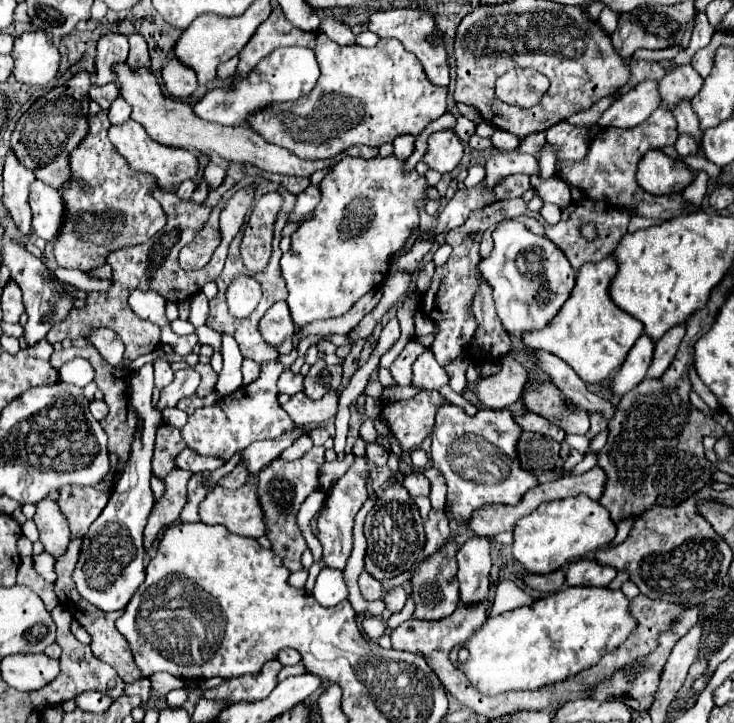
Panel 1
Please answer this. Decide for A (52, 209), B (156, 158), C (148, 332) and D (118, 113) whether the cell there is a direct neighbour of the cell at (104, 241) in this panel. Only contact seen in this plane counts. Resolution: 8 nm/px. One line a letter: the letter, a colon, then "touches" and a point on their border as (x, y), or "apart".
A: touches (63, 214)
B: touches (128, 160)
C: touches (155, 233)
D: touches (108, 118)

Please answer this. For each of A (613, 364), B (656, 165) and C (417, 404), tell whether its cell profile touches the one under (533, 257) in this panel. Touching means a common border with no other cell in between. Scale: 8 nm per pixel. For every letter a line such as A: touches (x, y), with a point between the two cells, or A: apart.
A: touches (557, 311)
B: apart
C: apart

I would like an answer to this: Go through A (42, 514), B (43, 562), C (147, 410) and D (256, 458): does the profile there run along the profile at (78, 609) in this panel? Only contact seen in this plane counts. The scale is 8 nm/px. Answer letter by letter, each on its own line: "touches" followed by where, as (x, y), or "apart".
A: touches (66, 548)
B: touches (55, 571)
C: touches (78, 590)
D: apart

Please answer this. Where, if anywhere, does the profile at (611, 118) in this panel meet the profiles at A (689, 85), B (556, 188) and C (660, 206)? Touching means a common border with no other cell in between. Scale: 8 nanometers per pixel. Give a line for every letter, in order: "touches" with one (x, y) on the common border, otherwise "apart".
A: touches (660, 94)
B: apart
C: touches (635, 125)

